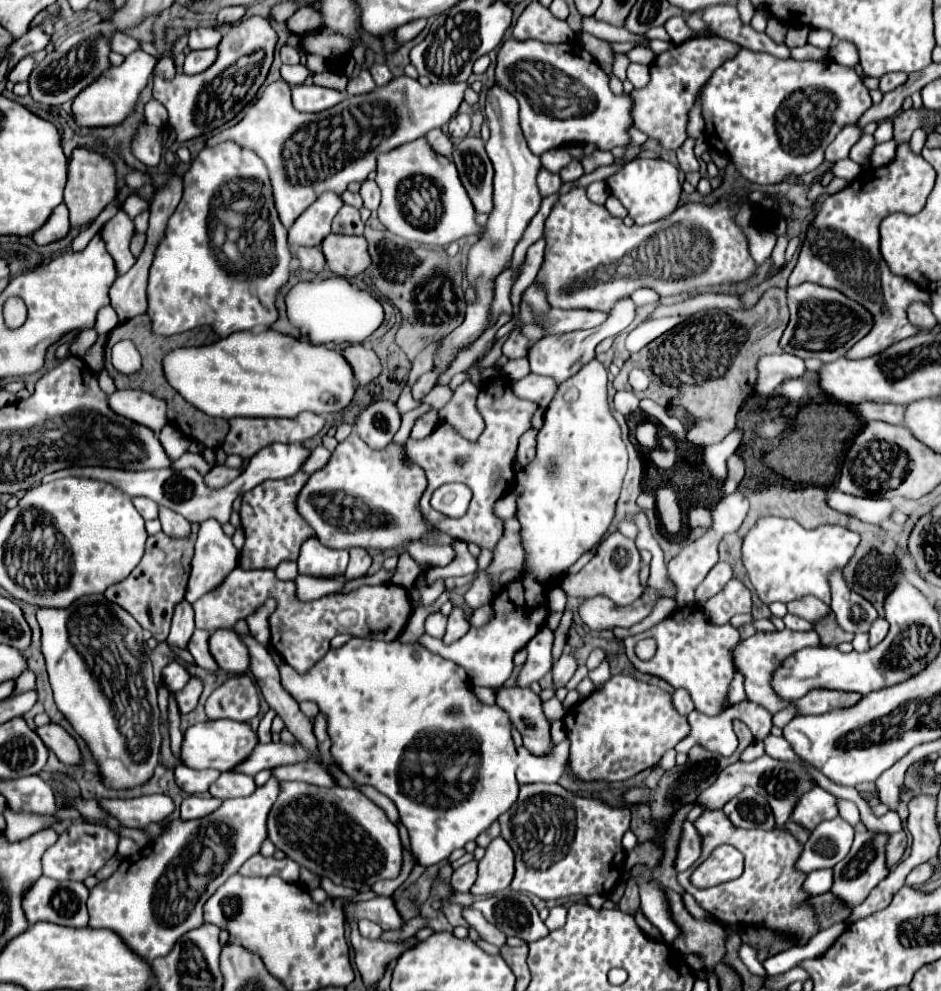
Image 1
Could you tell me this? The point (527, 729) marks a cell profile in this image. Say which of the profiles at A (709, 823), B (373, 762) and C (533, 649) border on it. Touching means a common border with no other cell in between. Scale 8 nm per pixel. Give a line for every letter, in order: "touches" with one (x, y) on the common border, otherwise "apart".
A: apart
B: touches (506, 712)
C: touches (523, 685)

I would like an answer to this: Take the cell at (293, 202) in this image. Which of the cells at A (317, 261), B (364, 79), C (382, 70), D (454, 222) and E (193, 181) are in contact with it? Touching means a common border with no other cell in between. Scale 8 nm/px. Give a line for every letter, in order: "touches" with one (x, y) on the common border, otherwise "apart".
A: apart
B: touches (361, 93)
C: touches (386, 83)
D: touches (395, 148)
E: touches (267, 171)

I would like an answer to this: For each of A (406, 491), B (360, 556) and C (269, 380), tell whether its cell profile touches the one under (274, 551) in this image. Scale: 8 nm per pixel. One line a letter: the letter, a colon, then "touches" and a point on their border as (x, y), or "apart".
A: touches (300, 513)
B: apart
C: apart

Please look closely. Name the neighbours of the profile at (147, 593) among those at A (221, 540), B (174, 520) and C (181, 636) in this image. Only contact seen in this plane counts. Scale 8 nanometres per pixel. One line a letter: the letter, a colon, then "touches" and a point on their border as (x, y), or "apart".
A: touches (190, 562)
B: touches (175, 536)
C: touches (171, 619)

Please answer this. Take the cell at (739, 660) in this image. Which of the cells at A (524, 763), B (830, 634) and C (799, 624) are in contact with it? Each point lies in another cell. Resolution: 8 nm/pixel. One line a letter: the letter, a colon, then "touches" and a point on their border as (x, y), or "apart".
A: apart
B: touches (817, 635)
C: touches (798, 631)

